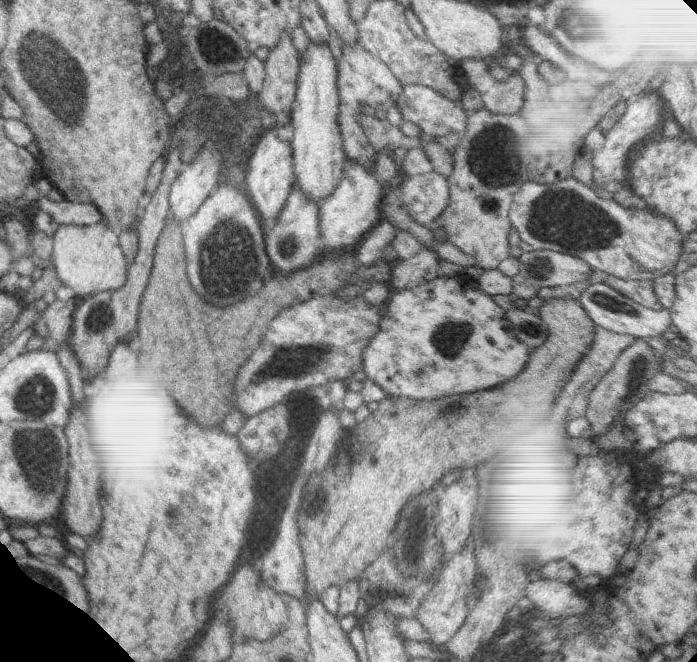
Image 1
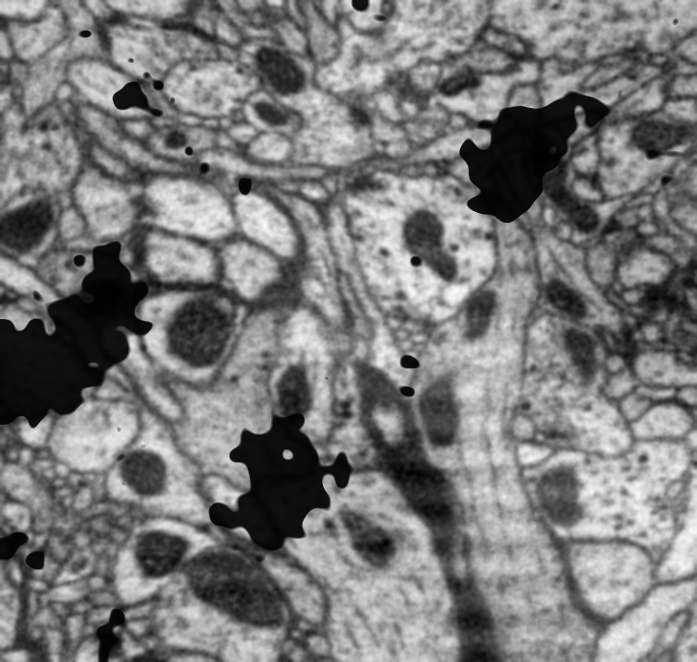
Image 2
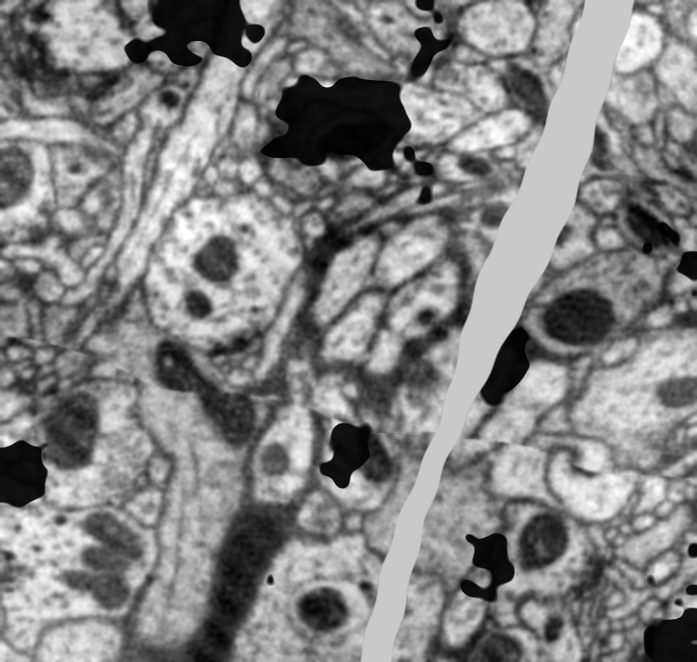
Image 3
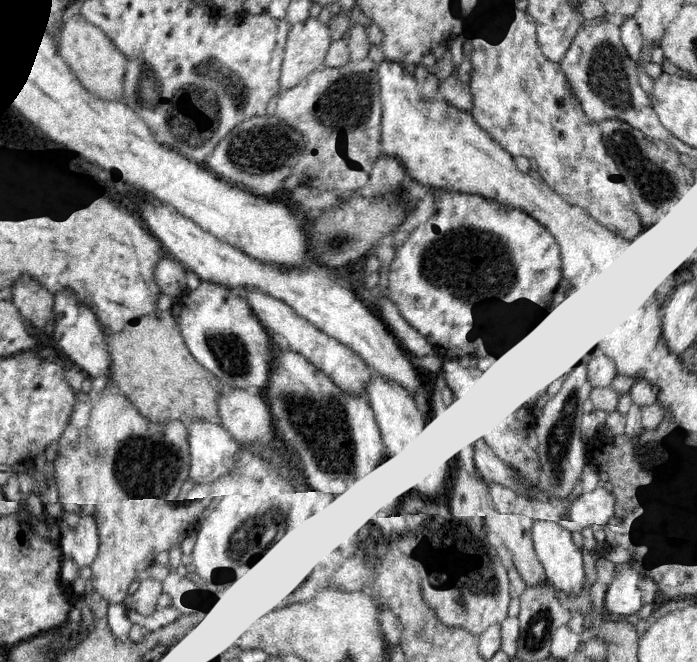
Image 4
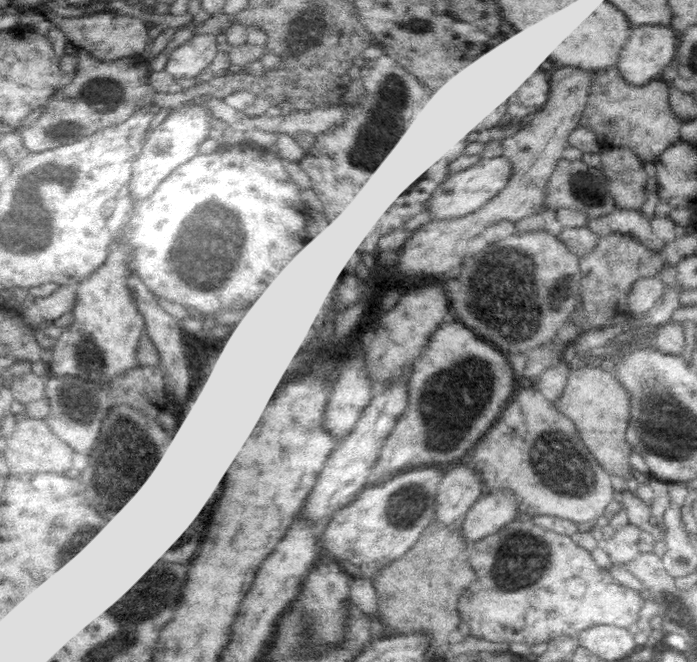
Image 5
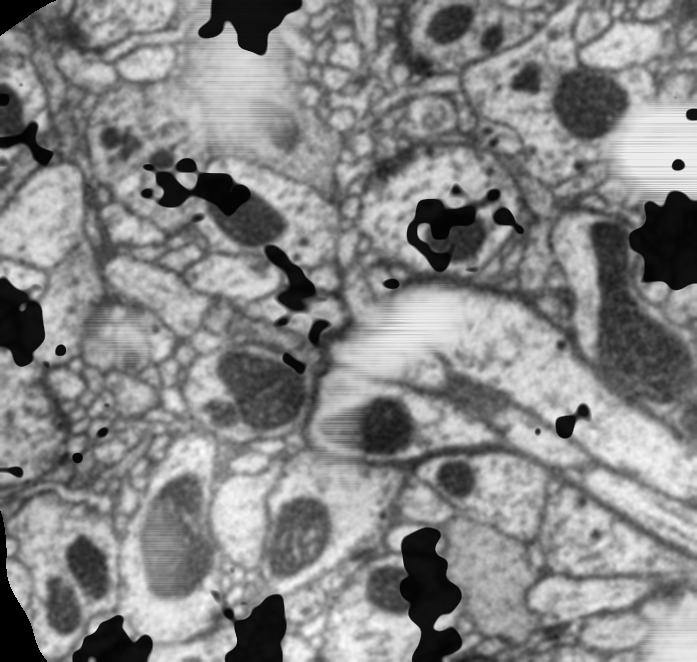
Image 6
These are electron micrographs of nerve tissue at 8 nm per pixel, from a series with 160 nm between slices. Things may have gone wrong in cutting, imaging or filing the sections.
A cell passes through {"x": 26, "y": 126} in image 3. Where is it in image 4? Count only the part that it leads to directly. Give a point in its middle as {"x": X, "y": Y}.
{"x": 653, "y": 11}

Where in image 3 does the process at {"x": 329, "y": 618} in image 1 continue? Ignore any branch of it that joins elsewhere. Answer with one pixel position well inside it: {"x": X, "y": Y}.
{"x": 69, "y": 563}

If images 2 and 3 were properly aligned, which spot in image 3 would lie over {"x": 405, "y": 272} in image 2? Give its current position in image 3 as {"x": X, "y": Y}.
{"x": 243, "y": 303}

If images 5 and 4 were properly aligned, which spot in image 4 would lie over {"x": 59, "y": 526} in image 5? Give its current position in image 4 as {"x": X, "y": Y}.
{"x": 224, "y": 83}

